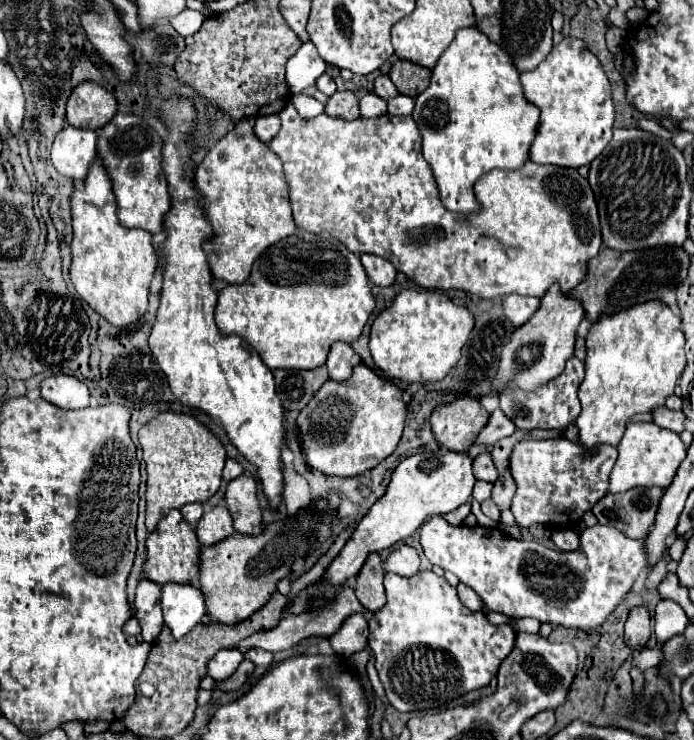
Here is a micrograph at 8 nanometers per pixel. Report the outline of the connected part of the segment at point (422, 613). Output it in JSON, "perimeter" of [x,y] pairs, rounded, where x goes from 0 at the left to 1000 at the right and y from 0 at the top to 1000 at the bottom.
{"perimeter":[[[604,772],[595,780],[555,774],[555,799],[558,818],[532,836],[532,874],[540,885],[540,901],[555,939],[572,961],[641,955],[670,936],[705,928],[722,893],[742,874],[745,853],[739,845],[707,845],[696,826],[676,826],[661,812],[659,796],[624,772]]]}

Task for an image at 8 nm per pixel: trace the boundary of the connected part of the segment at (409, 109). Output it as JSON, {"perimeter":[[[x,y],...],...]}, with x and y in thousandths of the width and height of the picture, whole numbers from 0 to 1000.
{"perimeter":[[[572,128],[569,134],[561,134],[561,153],[563,155],[592,155],[598,145],[598,134],[586,128]]]}

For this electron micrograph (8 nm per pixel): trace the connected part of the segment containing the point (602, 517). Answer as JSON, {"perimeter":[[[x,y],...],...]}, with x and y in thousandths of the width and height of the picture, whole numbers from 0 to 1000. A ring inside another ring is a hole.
{"perimeter":[[[912,658],[898,666],[875,666],[852,691],[866,709],[880,709],[909,728],[927,728],[944,707],[952,669],[950,658]]]}

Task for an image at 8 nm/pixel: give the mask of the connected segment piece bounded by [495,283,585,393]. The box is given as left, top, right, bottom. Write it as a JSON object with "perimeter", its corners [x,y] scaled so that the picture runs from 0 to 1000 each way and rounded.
{"perimeter":[[[800,382],[780,404],[780,415],[774,418],[774,423],[756,439],[745,442],[733,464],[725,469],[719,504],[713,512],[713,528],[722,531],[736,520],[748,520],[751,526],[765,528],[803,509],[814,499],[817,485],[826,482],[829,453],[840,428],[843,428],[840,409],[808,396],[805,385]]]}

